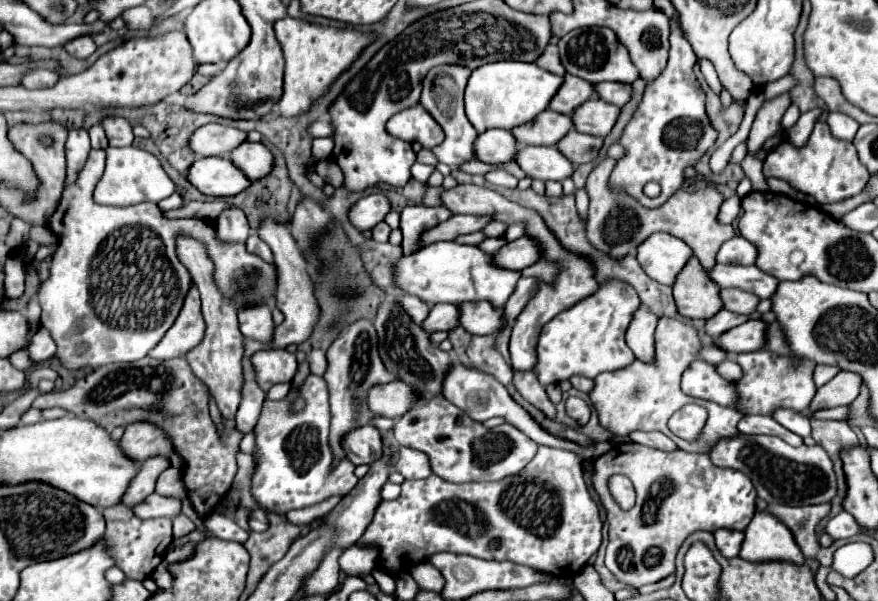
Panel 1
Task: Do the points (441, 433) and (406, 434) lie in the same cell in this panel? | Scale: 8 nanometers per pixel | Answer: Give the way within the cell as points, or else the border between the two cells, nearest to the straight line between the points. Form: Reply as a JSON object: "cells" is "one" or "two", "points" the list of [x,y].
{"cells":"one","points":[[423,433]]}

